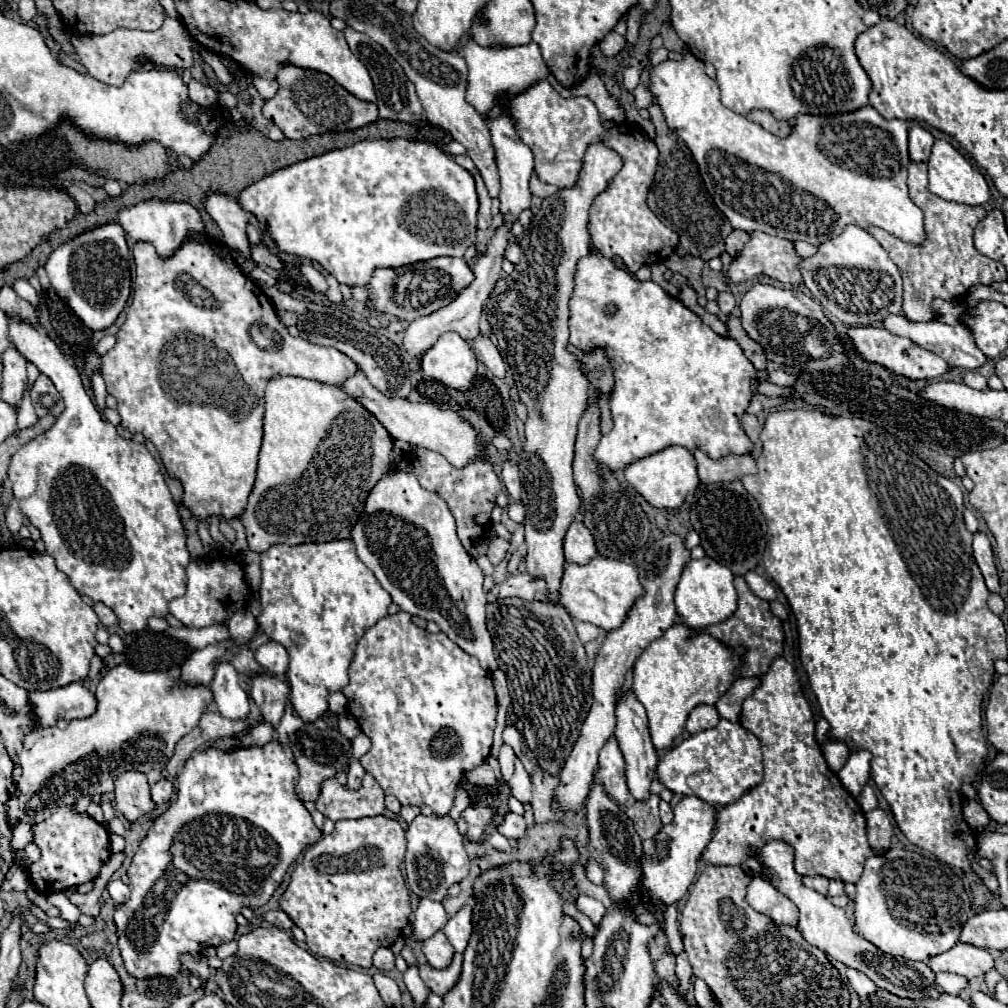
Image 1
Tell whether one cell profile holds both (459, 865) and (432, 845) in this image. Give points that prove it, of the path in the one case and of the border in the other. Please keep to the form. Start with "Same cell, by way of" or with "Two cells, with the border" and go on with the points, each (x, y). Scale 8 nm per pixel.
Same cell, by way of (460, 850)

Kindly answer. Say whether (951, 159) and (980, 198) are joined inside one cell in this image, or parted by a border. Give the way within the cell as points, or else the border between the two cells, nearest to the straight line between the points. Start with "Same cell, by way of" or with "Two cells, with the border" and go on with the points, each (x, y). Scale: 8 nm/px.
Same cell, by way of (968, 177)

